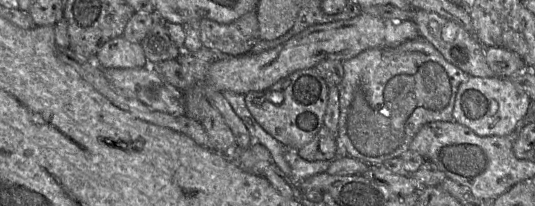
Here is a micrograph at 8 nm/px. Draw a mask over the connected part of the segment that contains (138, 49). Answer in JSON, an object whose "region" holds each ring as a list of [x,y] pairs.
{"region":[[[123,36],[107,41],[97,52],[95,63],[103,69],[134,69],[149,63],[140,43],[131,43]]]}

